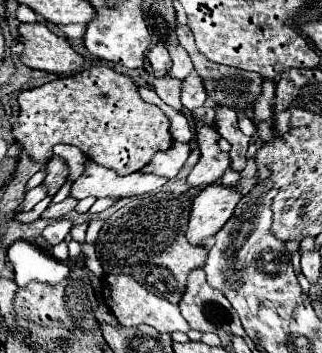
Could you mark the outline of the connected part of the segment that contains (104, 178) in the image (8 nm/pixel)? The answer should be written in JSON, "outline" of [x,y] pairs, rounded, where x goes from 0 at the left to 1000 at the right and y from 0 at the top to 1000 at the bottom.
{"outline":[[[270,453],[258,493],[220,524],[217,555],[242,569],[280,555],[298,564],[376,567],[494,538],[512,516],[519,504],[463,487],[413,487],[401,499],[363,499],[351,482],[301,470],[295,459]]]}

